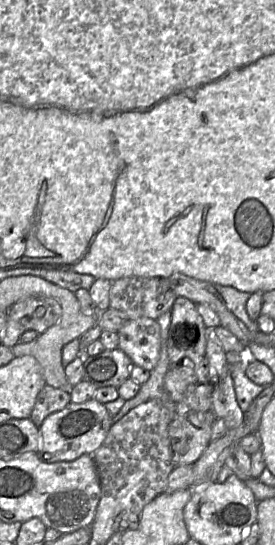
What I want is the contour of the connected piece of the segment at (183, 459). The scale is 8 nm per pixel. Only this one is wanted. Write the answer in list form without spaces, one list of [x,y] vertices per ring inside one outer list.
[[[212,411],[197,413],[182,419],[174,417],[169,426],[169,437],[175,466],[193,465],[211,442],[212,424],[216,419]]]

